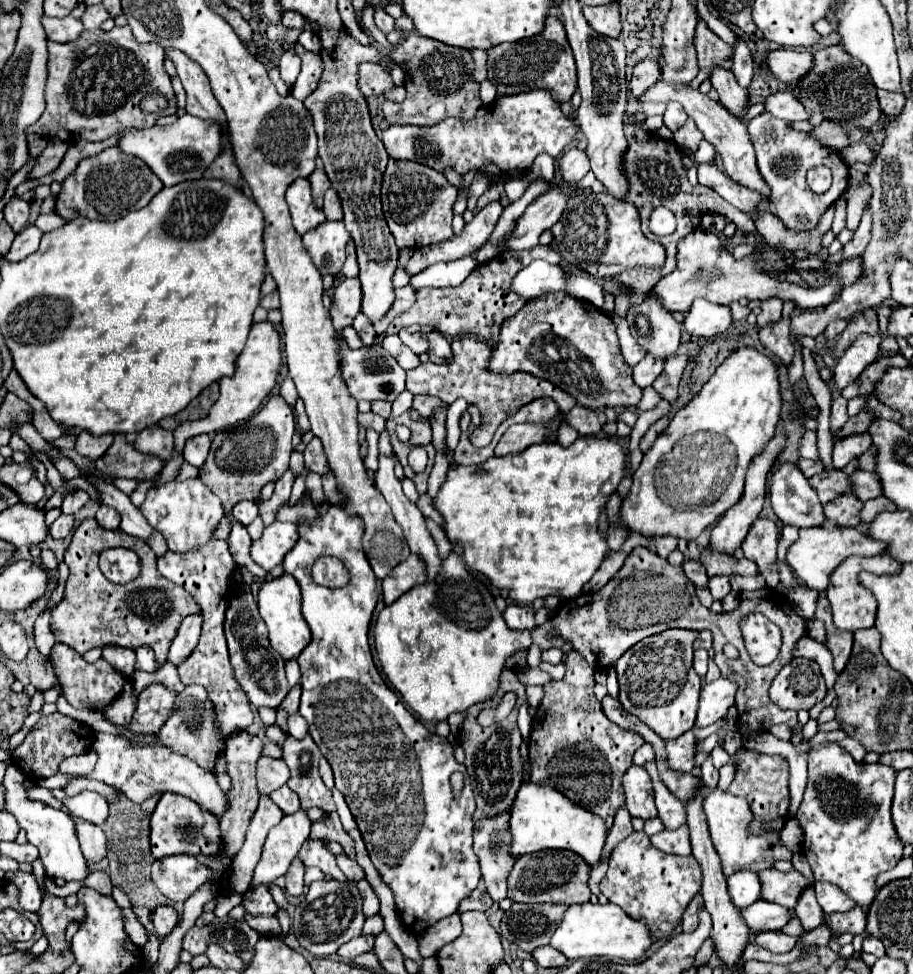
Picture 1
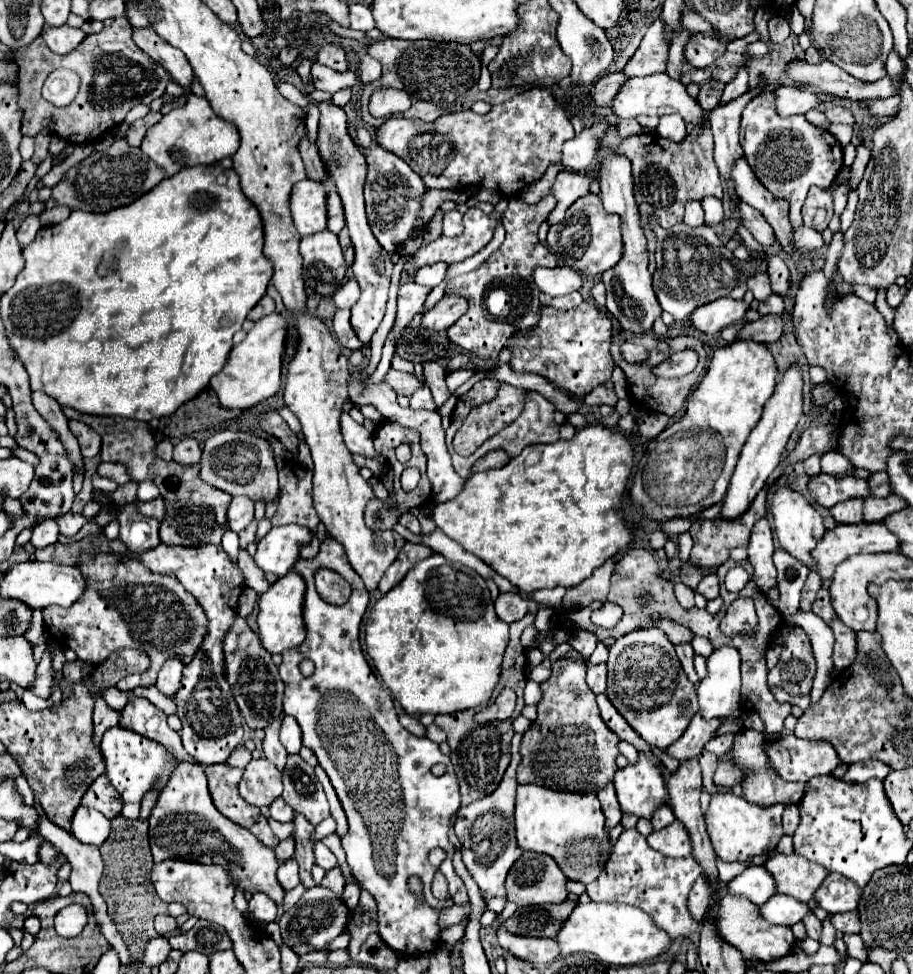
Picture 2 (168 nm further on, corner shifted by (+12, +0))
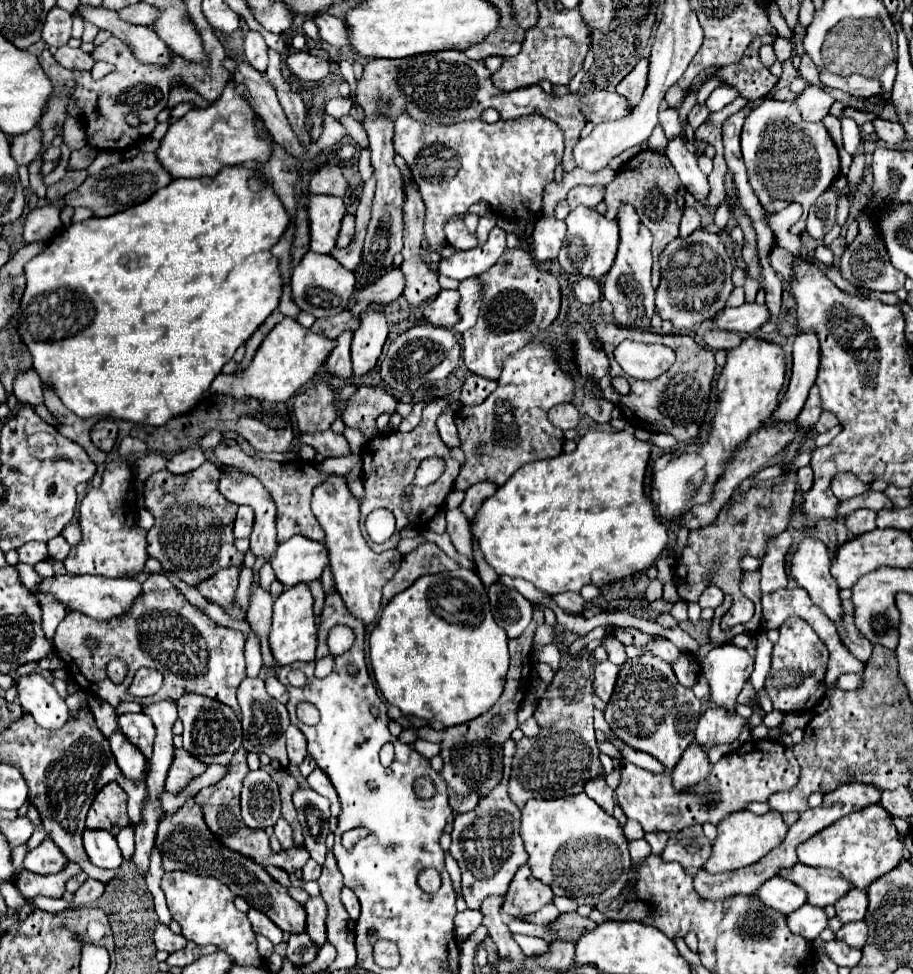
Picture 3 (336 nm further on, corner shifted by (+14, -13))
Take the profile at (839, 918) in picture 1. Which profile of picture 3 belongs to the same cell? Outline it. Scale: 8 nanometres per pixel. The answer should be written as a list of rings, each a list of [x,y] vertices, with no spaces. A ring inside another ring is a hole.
[[[848,922],[836,932],[836,938],[846,942],[848,946],[862,948],[868,938],[868,926],[866,926],[866,922]]]

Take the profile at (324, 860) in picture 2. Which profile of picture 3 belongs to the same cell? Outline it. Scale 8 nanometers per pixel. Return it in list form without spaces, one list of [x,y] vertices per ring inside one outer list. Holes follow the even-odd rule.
[[[312,858],[304,864],[304,868],[302,868],[302,880],[304,882],[308,882],[308,880],[318,880],[320,878],[320,872],[322,872],[322,868],[320,866],[316,866],[316,862],[312,862]]]

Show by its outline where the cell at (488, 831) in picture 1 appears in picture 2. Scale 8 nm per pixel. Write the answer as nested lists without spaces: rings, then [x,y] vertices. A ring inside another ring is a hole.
[[[516,733],[512,737],[512,761],[510,767],[504,773],[502,783],[490,797],[482,797],[482,801],[474,801],[474,805],[460,807],[454,831],[460,841],[460,853],[462,861],[468,869],[468,873],[474,877],[476,885],[480,887],[482,895],[486,897],[506,897],[504,891],[504,879],[514,861],[524,853],[516,845],[516,835],[514,835],[514,797],[516,797],[516,767],[520,763],[520,739],[522,735]]]

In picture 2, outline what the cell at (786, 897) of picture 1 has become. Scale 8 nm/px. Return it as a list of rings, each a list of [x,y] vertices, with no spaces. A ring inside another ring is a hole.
[[[774,853],[764,867],[776,881],[776,893],[790,895],[804,903],[814,895],[814,889],[818,889],[828,875],[826,869],[820,869],[820,865],[814,865],[798,855],[786,857]]]

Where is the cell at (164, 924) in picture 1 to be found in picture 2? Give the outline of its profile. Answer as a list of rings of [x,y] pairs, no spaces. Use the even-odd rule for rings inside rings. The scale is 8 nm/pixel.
[[[156,915],[154,917],[154,929],[158,931],[158,935],[168,935],[170,931],[174,931],[178,925],[176,925],[176,919],[170,917],[170,915]]]

